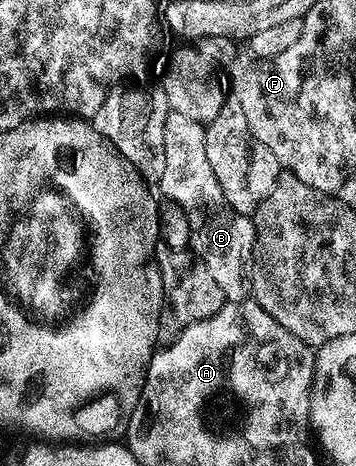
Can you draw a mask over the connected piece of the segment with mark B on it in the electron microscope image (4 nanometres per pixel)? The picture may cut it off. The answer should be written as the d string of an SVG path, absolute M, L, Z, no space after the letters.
M168 110L165 117L165 173L157 181L157 187L163 190L164 200L176 203L187 214L191 234L190 250L203 260L205 269L209 269L213 281L217 281L221 288L224 300L238 301L249 295L249 268L255 244L255 225L252 216L232 211L229 201L225 201L225 193L221 193L221 184L217 182L217 177L209 166L209 156L205 154L206 132L204 124L192 121L182 113Z

